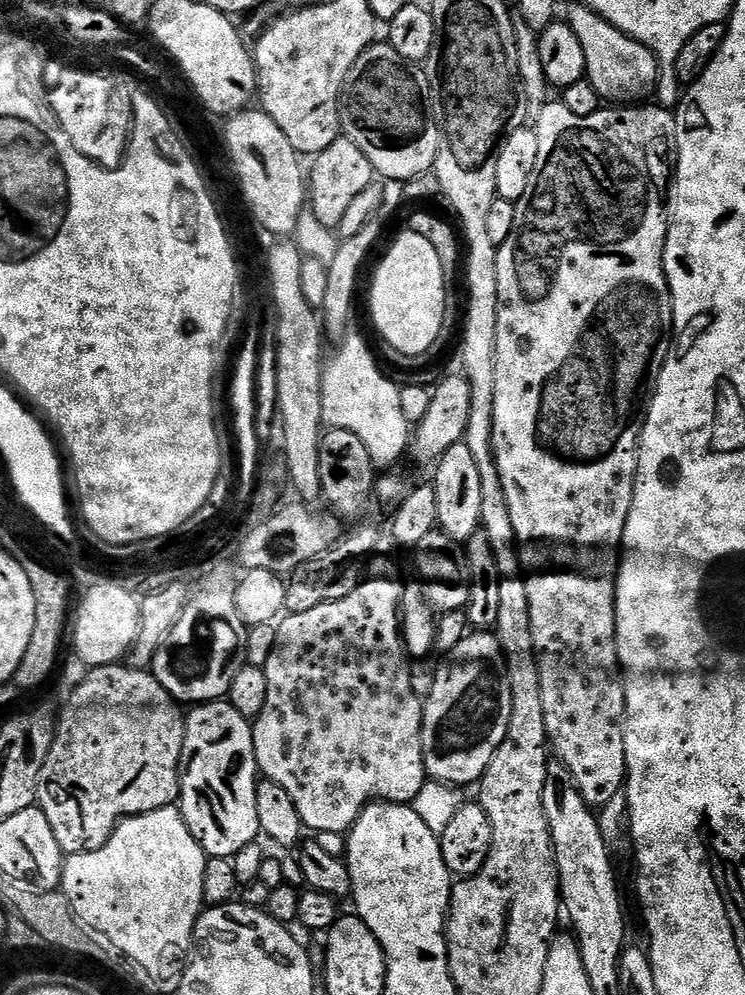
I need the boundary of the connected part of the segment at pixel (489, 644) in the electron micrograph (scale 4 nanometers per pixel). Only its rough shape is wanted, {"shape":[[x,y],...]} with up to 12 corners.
{"shape":[[472,630],[423,697],[424,770],[475,785],[512,695],[500,639]]}

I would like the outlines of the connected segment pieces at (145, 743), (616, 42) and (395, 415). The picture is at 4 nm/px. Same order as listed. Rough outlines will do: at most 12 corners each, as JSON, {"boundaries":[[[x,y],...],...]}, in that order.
{"boundaries":[[[93,668],[36,804],[66,854],[180,799],[185,709]],[[582,2],[566,22],[603,101],[636,104],[659,85],[648,47]],[[348,336],[324,365],[322,418],[377,469],[410,448],[400,388]]]}

